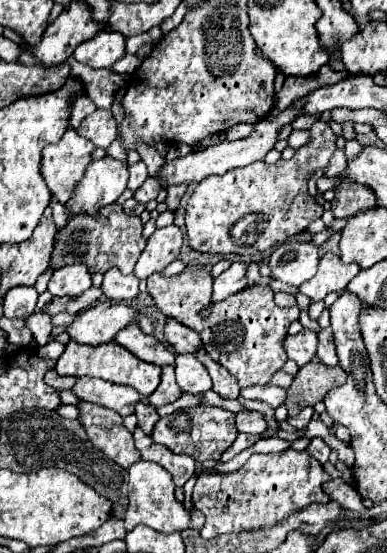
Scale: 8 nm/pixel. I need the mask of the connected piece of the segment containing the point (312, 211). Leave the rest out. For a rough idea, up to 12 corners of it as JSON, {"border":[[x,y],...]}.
{"border":[[324,121],[290,161],[200,181],[186,235],[200,253],[256,255],[322,217],[308,171]]}

